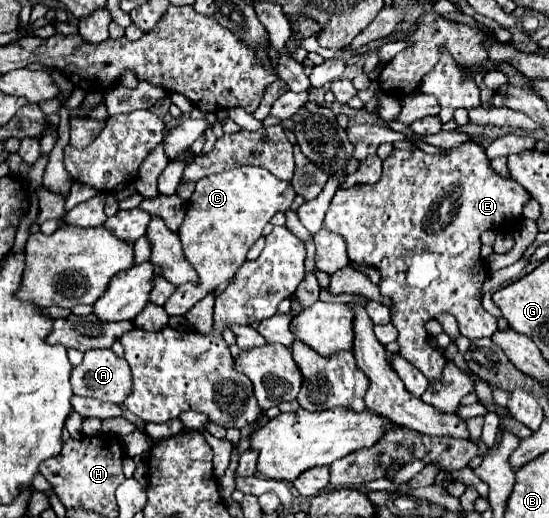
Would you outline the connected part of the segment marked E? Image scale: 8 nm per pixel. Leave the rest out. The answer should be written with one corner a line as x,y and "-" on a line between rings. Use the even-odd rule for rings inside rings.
468,140
468,142
464,142
462,146
458,146
458,148
452,148
448,154
444,154
444,156
430,156
430,154
426,154
426,152
422,152
422,150
414,150
414,152
408,152
408,150
394,150
386,160
384,160
384,174
382,174
382,178
380,178
380,182
376,182
376,184
356,184
356,186
352,186
352,188
338,188
336,190
336,194
334,194
334,198
332,198
332,202
330,202
330,208
328,208
328,212
326,212
326,218
324,218
324,228
328,228
330,232
336,232
336,234
340,234
340,236
344,236
344,240
348,242
348,256
350,256
350,260
352,262
356,262
356,264
368,264
370,268
376,268
378,272
380,272
380,284
378,284
378,288
380,288
380,294
382,296
386,296
386,298
390,298
390,312
392,312
392,324
396,326
396,330
398,330
398,346
400,346
400,356
402,358
406,358
410,364
414,364
426,378
428,378
428,382
434,382
434,380
440,380
440,376
442,376
442,370
444,370
444,366
446,366
446,358
444,358
444,354
438,350
438,348
434,348
434,346
430,346
428,344
428,332
426,332
426,322
428,320
432,320
432,318
436,318
436,316
440,316
440,314
450,313
452,316
456,316
456,320
458,322
459,330
462,335
470,339
471,341
478,338
484,337
492,337
492,334
498,330
498,326
496,326
496,318
492,316
492,314
488,314
484,308
482,308
482,304
480,304
480,288
482,288
482,284
484,284
484,280
486,280
486,276
488,276
488,270
486,270
486,262
482,260
482,256
480,256
480,234
484,232
484,230
500,230
500,226
504,226
504,228
508,228
510,226
510,222
512,222
512,226
518,226
520,222
522,222
522,218
524,218
524,214
522,214
522,210
524,210
524,204
528,204
530,202
530,194
528,194
528,190
524,190
514,178
502,178
500,174
496,174
492,168
490,168
490,160
486,158
486,154
484,154
484,148
482,146
478,146
476,142
472,142
472,140

